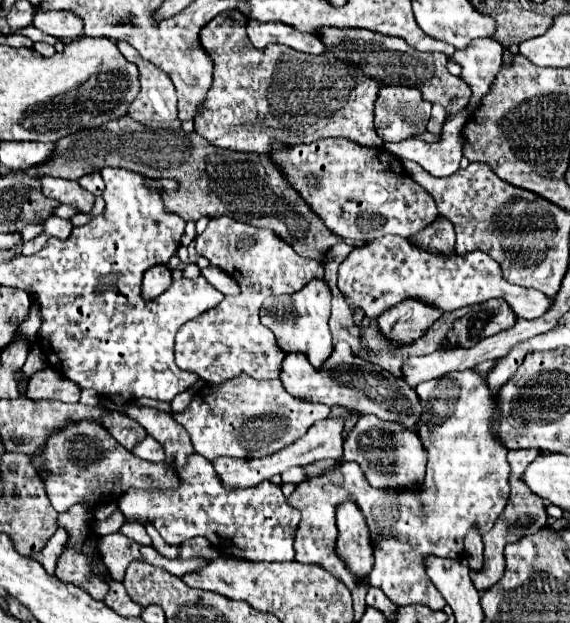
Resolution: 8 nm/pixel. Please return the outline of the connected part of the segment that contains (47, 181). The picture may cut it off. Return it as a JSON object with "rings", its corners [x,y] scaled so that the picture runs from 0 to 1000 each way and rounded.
{"rings":[[[75,281],[72,284],[72,307],[86,319],[100,319],[107,326],[139,332],[146,342],[156,342],[167,326],[167,316],[156,307],[142,303],[135,291],[121,291],[121,287],[100,287],[100,284]]]}

